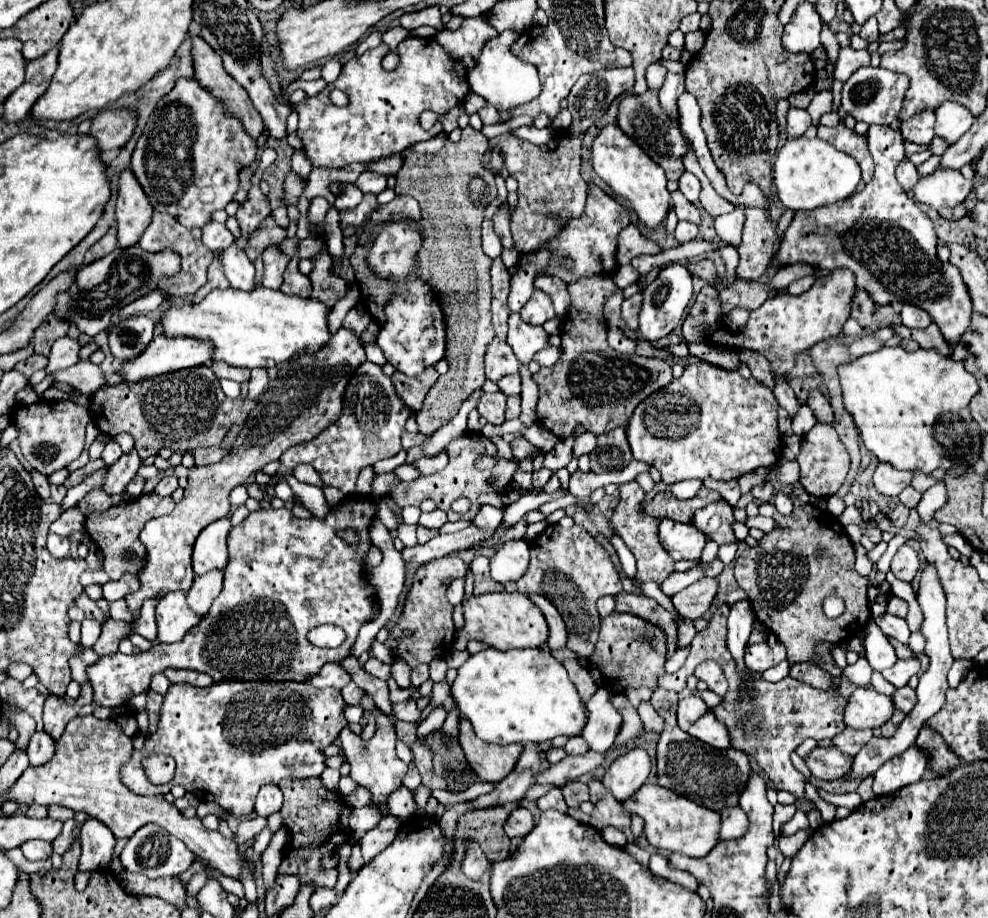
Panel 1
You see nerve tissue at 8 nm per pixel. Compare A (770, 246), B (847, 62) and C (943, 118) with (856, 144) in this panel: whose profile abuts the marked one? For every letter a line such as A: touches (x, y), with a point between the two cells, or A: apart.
A: apart
B: apart
C: apart

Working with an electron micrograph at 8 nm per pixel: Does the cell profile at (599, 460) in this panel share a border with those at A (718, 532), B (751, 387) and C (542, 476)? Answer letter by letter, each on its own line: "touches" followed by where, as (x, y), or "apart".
A: apart
B: touches (628, 442)
C: apart

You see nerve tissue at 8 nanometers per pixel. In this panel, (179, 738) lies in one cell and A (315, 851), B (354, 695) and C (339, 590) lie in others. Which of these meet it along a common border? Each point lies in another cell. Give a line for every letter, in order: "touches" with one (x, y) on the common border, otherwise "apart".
A: touches (298, 779)
B: touches (342, 696)
C: touches (261, 680)

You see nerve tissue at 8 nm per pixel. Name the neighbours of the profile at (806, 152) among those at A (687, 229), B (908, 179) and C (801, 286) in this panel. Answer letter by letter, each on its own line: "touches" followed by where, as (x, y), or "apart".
A: apart
B: apart
C: apart

